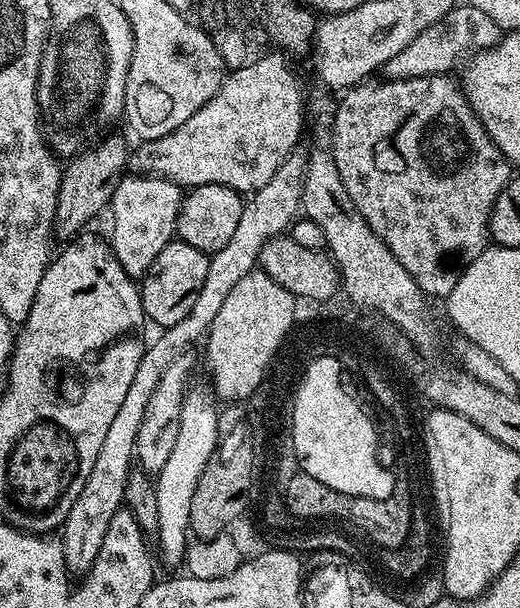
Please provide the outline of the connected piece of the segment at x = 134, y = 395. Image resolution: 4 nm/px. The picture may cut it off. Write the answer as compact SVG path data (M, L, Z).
M305 152L289 153L284 163L280 163L276 175L272 175L272 179L264 183L264 187L255 189L245 198L236 231L228 243L214 251L210 257L208 279L204 279L204 288L192 306L192 311L188 311L188 315L184 315L180 323L165 326L159 332L162 334L151 345L149 342L143 348L140 367L136 367L136 375L132 375L132 384L124 395L124 403L120 403L120 411L116 411L116 416L108 427L108 435L104 435L104 447L100 447L100 455L96 455L92 475L88 475L84 491L80 491L76 503L72 503L72 511L68 511L68 519L60 530L62 557L72 572L79 575L89 573L96 563L96 555L100 555L100 547L104 545L104 535L108 535L108 523L112 523L112 515L123 508L128 475L136 457L136 435L140 431L140 423L144 423L148 399L152 399L152 391L156 391L156 383L160 383L160 375L164 375L164 367L168 367L181 353L187 352L197 337L202 339L209 334L216 315L220 315L220 307L224 307L224 299L232 295L232 287L236 287L236 283L240 283L244 275L255 272L264 243L268 243L268 239L273 237L283 236L299 216L306 159Z

